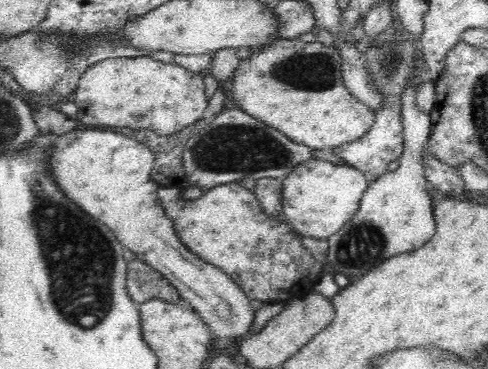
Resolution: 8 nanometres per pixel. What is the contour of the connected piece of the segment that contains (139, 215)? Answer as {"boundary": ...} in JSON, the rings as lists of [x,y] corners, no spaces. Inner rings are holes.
{"boundary":[[[74,131],[62,137],[54,137],[54,135],[46,135],[44,143],[54,143],[56,151],[52,153],[52,173],[58,181],[58,185],[62,187],[62,191],[66,193],[66,197],[70,197],[78,207],[82,207],[88,215],[92,215],[94,219],[100,219],[104,225],[108,225],[114,235],[120,240],[124,249],[129,249],[137,255],[137,259],[143,261],[152,269],[160,272],[170,283],[179,291],[185,304],[192,309],[208,324],[210,333],[213,337],[248,337],[251,333],[251,325],[254,321],[255,309],[250,305],[248,296],[228,277],[226,273],[222,273],[218,267],[208,265],[206,261],[202,261],[198,255],[190,253],[176,235],[176,230],[172,227],[166,211],[162,209],[156,189],[158,185],[152,181],[150,173],[155,164],[154,152],[149,147],[144,147],[142,143],[124,137],[120,133],[112,133],[112,131]],[[218,303],[230,303],[232,307],[232,317],[230,319],[222,319],[220,315],[216,315],[216,305]]]}

